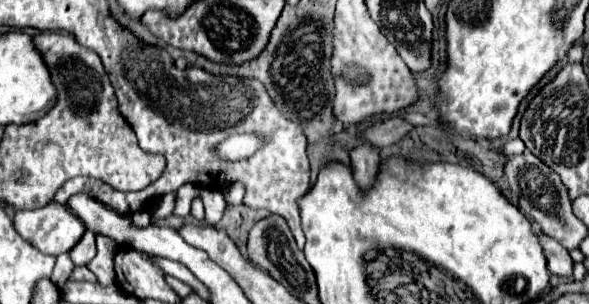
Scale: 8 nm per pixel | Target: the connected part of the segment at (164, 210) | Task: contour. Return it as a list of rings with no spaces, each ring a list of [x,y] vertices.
[[[168,192],[162,196],[158,210],[152,214],[152,222],[154,222],[154,218],[166,218],[174,212],[174,196],[176,196],[176,192]]]

